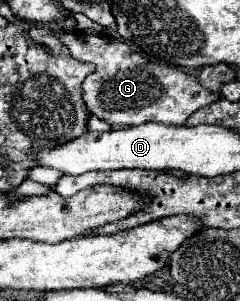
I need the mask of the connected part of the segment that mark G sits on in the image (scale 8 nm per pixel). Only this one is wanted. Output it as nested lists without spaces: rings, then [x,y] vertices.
[[[53,31],[55,37],[71,51],[77,61],[93,63],[97,69],[81,83],[83,101],[91,115],[107,121],[109,125],[143,125],[157,121],[165,125],[183,125],[185,119],[199,107],[205,107],[219,99],[219,95],[203,89],[195,75],[189,75],[177,67],[153,63],[139,53],[131,51],[129,45],[109,35],[88,34],[80,31]]]

